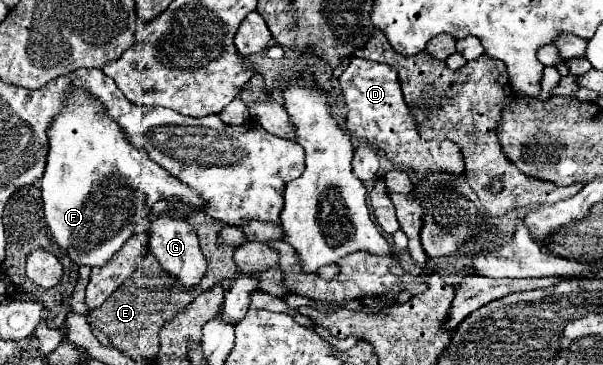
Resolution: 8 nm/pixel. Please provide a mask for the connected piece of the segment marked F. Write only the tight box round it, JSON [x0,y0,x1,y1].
[41,91,203,267]

